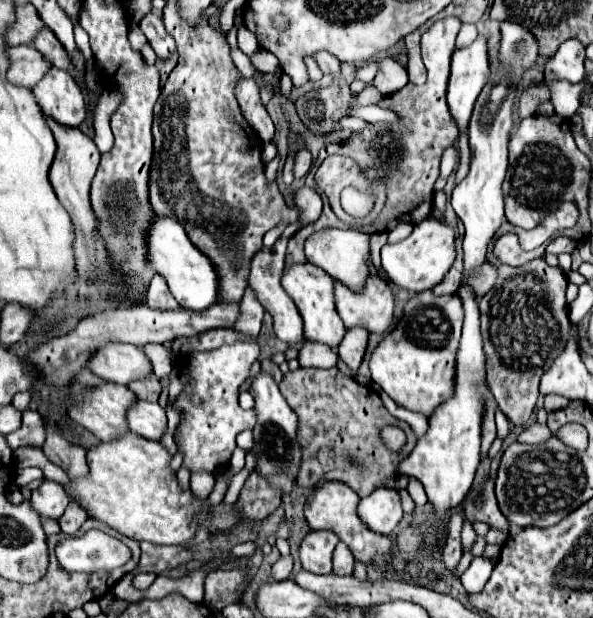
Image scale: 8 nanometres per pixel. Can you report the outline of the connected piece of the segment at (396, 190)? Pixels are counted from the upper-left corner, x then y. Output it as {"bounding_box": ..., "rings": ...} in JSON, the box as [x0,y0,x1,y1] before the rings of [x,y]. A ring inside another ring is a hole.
{"bounding_box":[305,18,460,234],"rings":[[[444,18],[444,20],[438,20],[424,36],[422,36],[422,60],[426,64],[426,70],[428,70],[428,80],[424,86],[414,86],[414,84],[406,84],[402,90],[394,92],[394,94],[388,94],[384,96],[378,106],[382,108],[388,108],[392,112],[398,114],[398,122],[392,122],[392,124],[368,124],[366,128],[362,128],[360,132],[354,132],[348,140],[344,140],[342,143],[326,144],[319,151],[317,159],[312,164],[312,167],[305,177],[305,184],[309,185],[311,182],[315,182],[314,175],[321,165],[323,160],[328,157],[328,154],[339,154],[352,158],[354,162],[358,162],[358,166],[362,168],[362,172],[372,178],[372,180],[378,180],[382,178],[386,182],[386,204],[378,216],[378,220],[370,226],[364,226],[364,228],[358,228],[360,232],[364,234],[374,234],[374,232],[390,232],[394,230],[400,222],[410,222],[410,224],[416,224],[416,222],[422,222],[422,218],[430,216],[430,204],[432,204],[432,188],[434,188],[434,182],[438,178],[438,166],[440,166],[440,158],[442,158],[442,152],[452,146],[456,142],[456,134],[458,134],[458,128],[448,112],[448,104],[446,104],[446,84],[448,84],[448,76],[450,76],[450,58],[452,58],[452,52],[454,52],[454,42],[456,42],[456,34],[460,30],[460,20],[458,18]],[[368,162],[374,162],[374,168],[368,170]]]}

